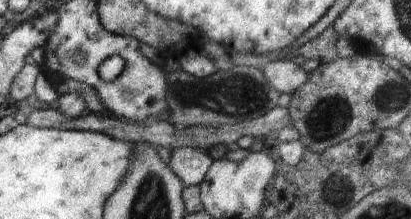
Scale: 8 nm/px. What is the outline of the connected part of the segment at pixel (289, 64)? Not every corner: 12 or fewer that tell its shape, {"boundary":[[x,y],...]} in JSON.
{"boundary":[[292,60],[269,61],[262,69],[267,84],[293,94],[308,73]]}

